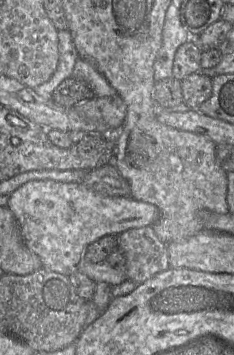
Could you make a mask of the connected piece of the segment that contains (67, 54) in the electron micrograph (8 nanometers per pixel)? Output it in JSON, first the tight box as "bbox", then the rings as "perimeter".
{"bbox":[34,31,79,100],"perimeter":[[[70,31],[58,32],[59,62],[51,78],[34,88],[36,93],[46,100],[52,100],[54,90],[66,79],[71,77],[74,66],[79,59],[78,51],[73,43]]]}

